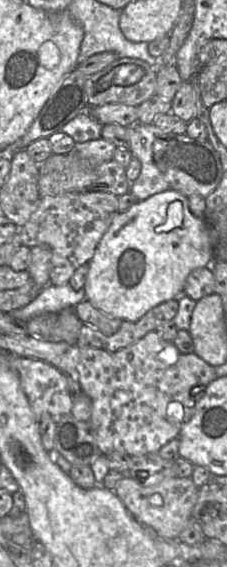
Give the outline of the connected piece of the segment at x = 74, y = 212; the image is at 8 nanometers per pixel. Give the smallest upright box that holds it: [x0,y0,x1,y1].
[18,191,119,285]

